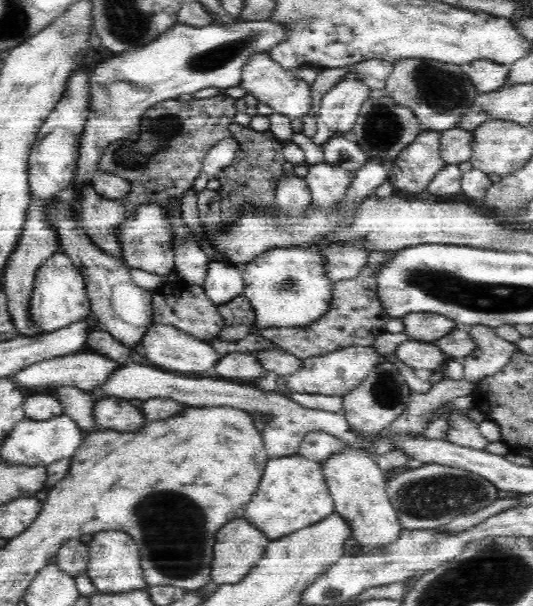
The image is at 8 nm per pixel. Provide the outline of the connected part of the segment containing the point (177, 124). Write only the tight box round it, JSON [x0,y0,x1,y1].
[98,94,237,213]

